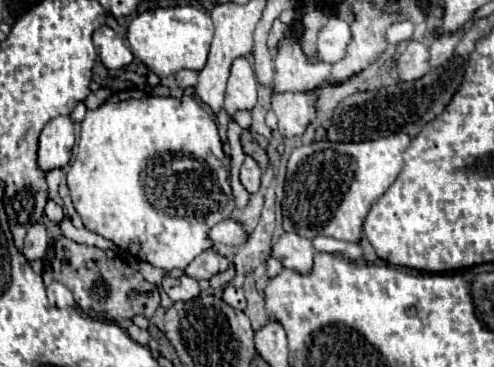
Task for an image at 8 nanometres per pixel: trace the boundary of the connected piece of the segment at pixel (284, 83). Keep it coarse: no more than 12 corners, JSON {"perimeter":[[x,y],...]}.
{"perimeter":[[292,33],[274,65],[274,91],[322,85],[330,65],[308,59]]}

